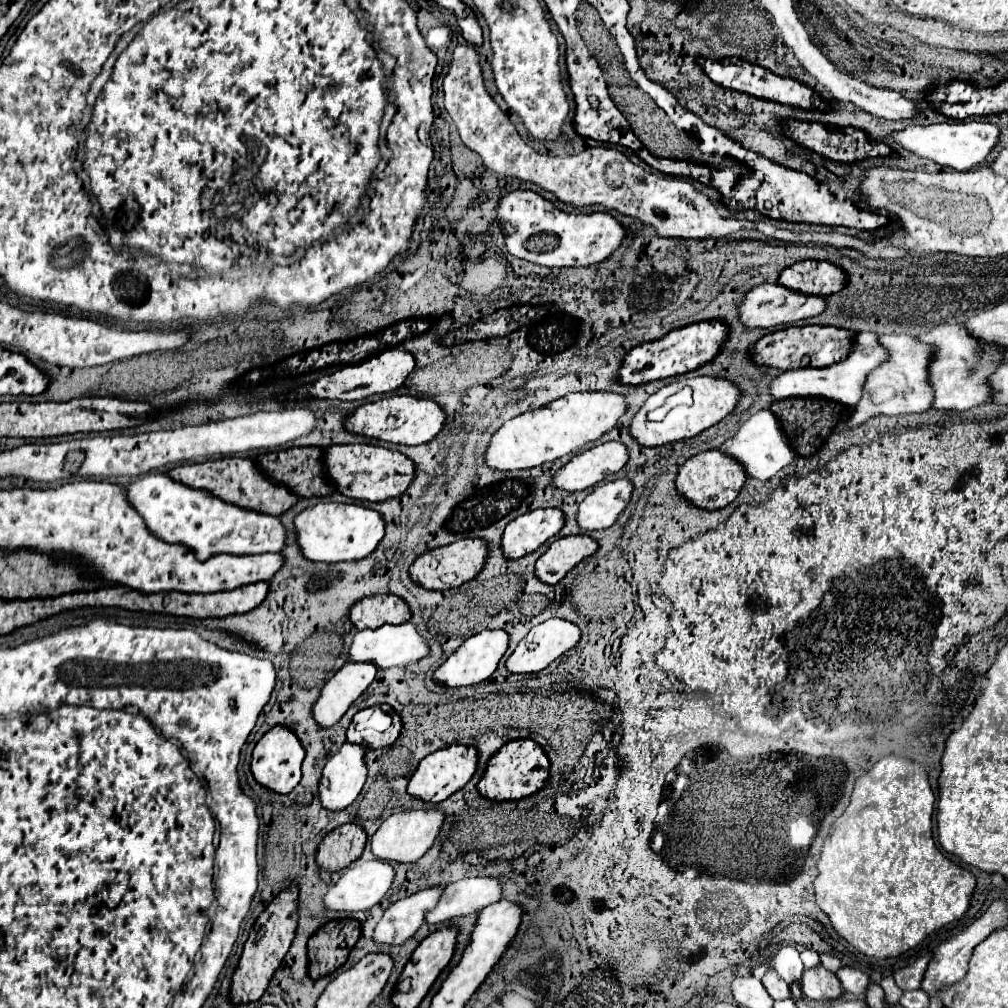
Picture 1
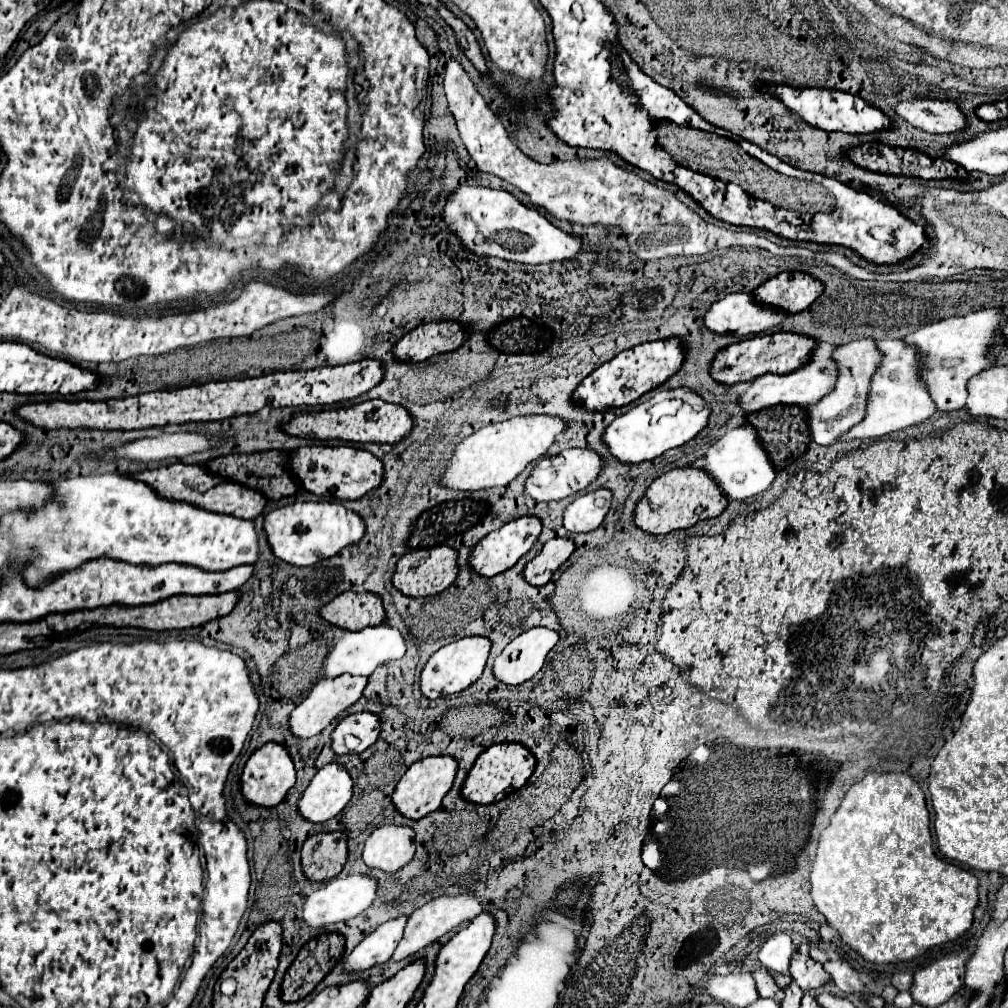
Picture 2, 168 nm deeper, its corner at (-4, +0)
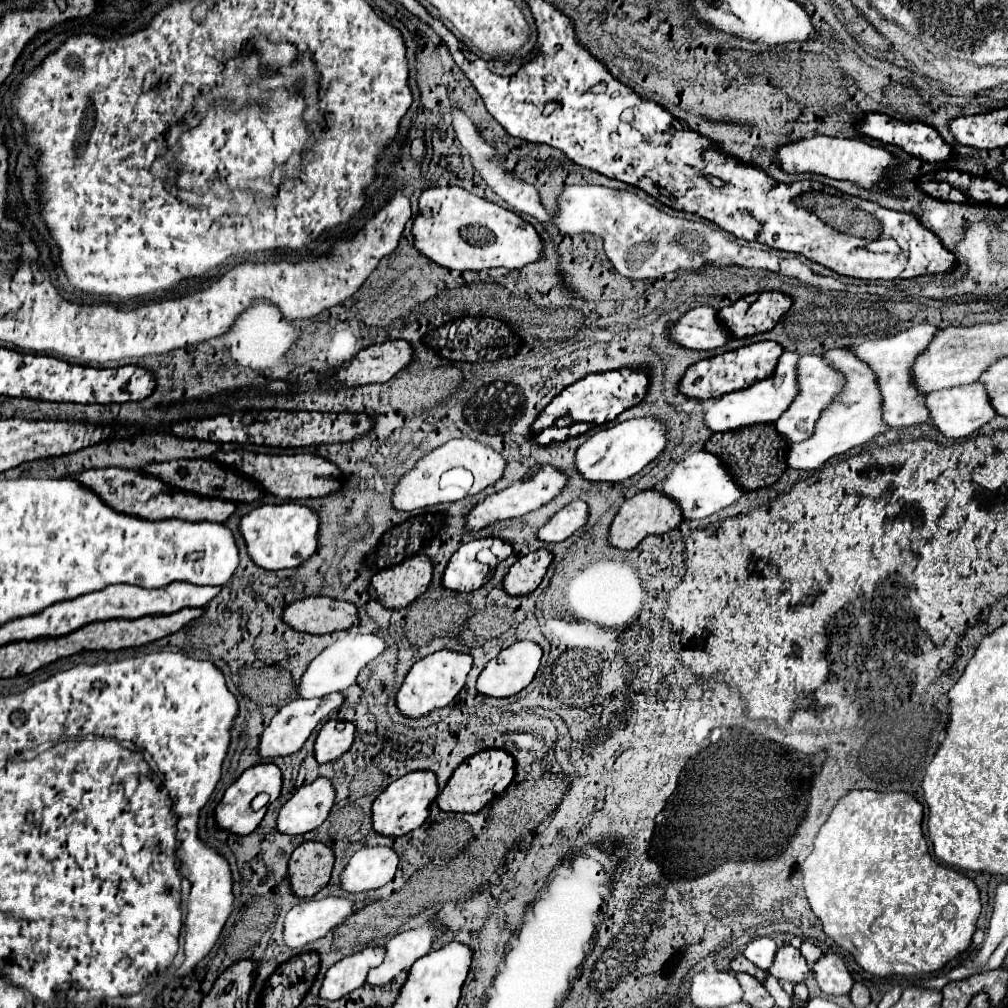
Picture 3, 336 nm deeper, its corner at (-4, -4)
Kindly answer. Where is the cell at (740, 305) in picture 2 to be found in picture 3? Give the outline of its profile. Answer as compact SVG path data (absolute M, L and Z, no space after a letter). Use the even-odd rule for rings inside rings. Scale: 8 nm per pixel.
M695 307L675 323L671 331L671 339L687 349L715 349L725 345L731 339L731 333L715 321L717 309L713 307Z

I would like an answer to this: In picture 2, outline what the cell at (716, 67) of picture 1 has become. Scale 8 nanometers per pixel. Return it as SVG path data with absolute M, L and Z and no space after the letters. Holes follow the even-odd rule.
M785 85L765 87L773 95L777 95L793 113L801 115L809 125L819 127L823 131L843 131L843 133L875 133L883 129L891 129L891 119L879 111L875 105L863 101L845 91L827 91L827 89L791 89Z

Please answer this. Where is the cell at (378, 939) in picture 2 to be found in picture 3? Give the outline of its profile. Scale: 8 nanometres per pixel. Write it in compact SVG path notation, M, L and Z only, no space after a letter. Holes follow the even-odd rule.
M383 945L365 947L359 953L343 957L325 975L321 997L335 1001L359 989L367 981L367 971L383 961Z

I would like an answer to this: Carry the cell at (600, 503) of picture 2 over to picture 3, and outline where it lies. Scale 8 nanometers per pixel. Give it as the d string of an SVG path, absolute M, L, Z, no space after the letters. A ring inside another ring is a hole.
M573 501L567 507L563 507L559 513L555 513L537 533L541 541L565 541L575 531L585 527L589 521L589 505L585 501Z

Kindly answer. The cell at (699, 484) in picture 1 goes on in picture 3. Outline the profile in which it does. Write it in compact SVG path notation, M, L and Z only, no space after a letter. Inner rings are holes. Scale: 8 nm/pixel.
M647 489L647 491L637 493L635 497L627 499L621 505L621 509L615 515L611 529L609 529L609 541L613 547L633 549L647 535L663 535L667 531L673 531L681 523L683 523L683 517L679 517L679 505L675 505L675 501L671 501L671 497L663 497L663 493L659 493L657 489Z

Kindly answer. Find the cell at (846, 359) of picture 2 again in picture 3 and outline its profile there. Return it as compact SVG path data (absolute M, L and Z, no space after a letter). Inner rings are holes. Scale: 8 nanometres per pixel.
M803 355L799 359L797 369L799 369L799 375L797 375L799 395L791 403L791 407L779 417L779 421L775 421L777 431L793 443L807 441L807 437L811 437L811 433L815 431L815 421L819 419L819 413L823 413L823 409L827 409L827 405L831 405L831 401L835 401L835 397L845 387L845 379L837 373L837 369L831 369L827 361L823 361L823 355Z

